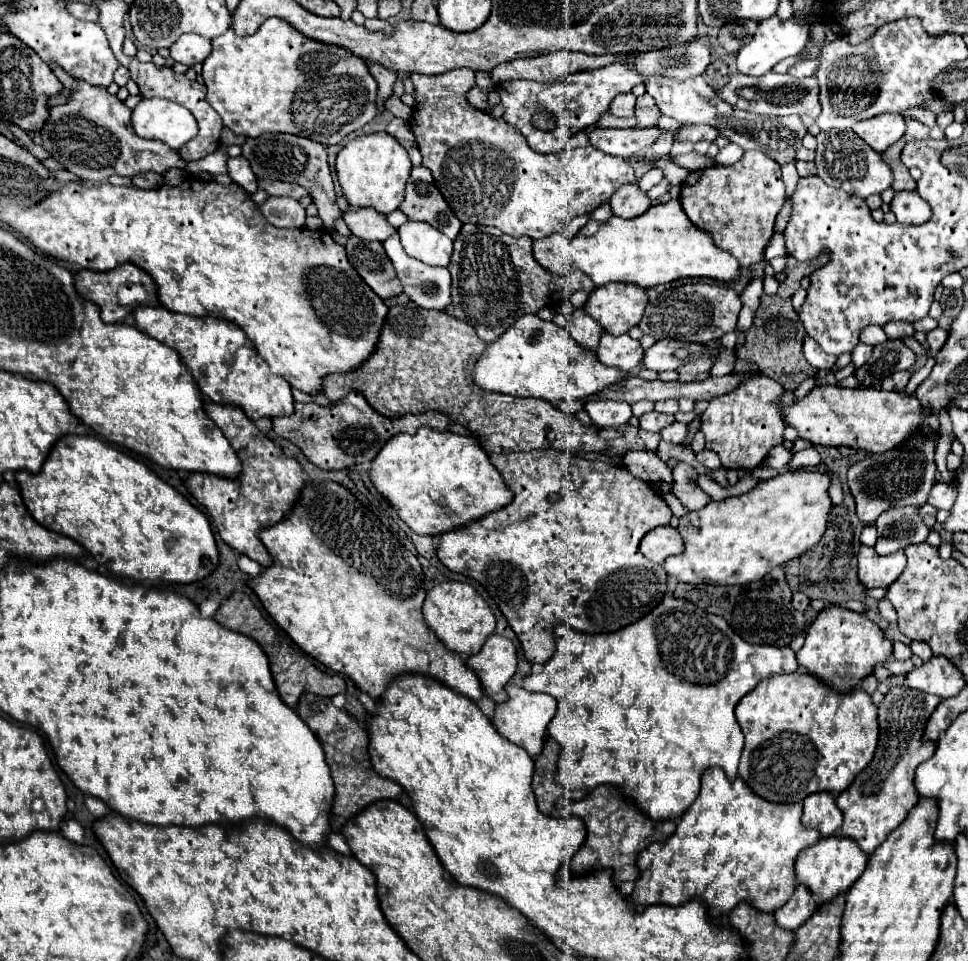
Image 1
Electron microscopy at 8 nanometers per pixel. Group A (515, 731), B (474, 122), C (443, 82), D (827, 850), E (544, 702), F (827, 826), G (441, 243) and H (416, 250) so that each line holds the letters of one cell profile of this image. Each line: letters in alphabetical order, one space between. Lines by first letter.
A E
B C
D
F
G H

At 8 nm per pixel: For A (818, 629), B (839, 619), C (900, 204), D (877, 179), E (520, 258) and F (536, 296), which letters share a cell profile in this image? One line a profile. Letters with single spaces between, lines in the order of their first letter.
A B
C
D
E F

